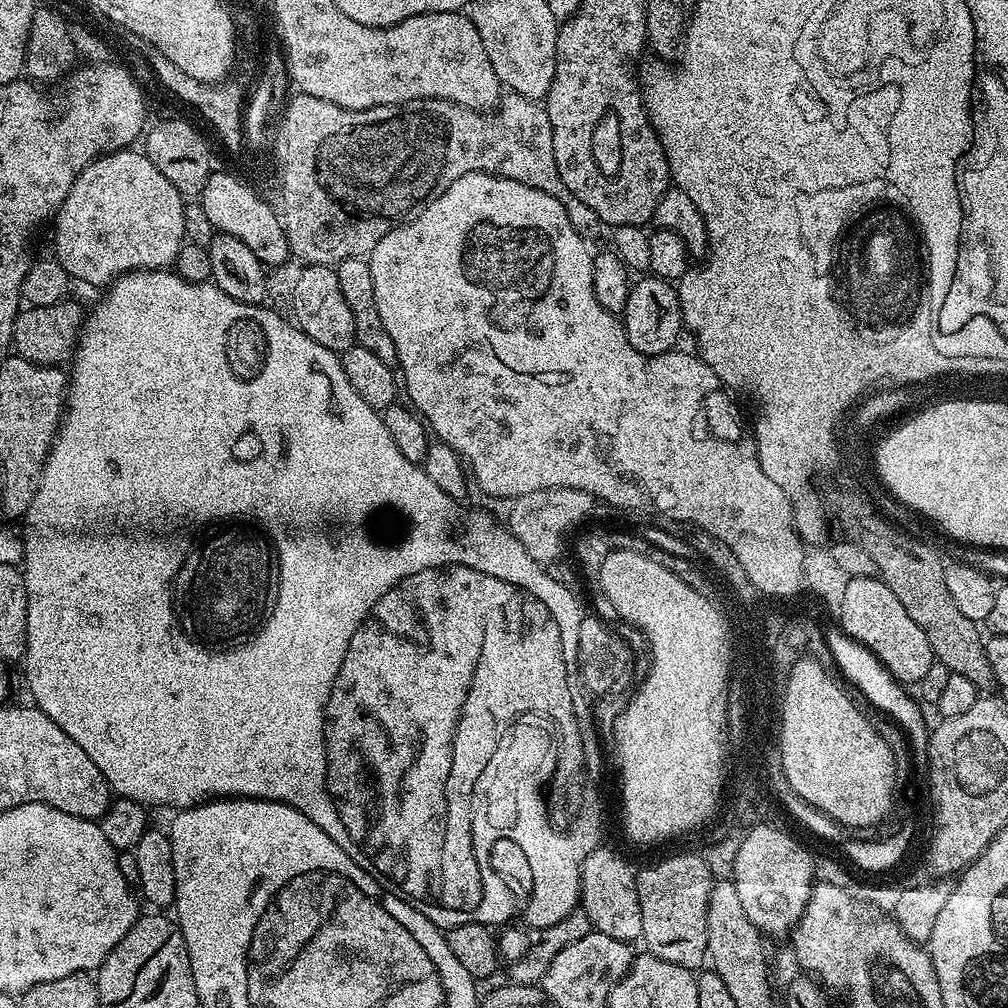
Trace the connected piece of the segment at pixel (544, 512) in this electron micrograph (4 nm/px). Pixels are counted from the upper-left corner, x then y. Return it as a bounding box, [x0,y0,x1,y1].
[506,488,594,565]

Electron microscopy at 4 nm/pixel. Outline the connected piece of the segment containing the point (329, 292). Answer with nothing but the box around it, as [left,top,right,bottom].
[292,264,357,354]

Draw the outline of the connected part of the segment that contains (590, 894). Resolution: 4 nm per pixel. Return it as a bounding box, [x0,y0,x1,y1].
[580,847,642,943]

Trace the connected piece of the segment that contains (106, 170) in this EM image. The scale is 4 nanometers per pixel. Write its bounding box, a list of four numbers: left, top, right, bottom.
[54,150,186,286]

